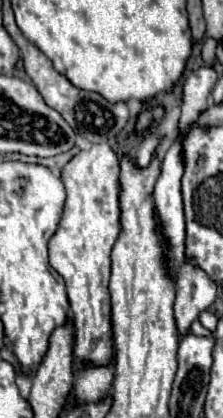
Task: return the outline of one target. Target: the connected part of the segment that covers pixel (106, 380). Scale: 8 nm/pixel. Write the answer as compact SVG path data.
M88 366L84 370L80 370L76 374L74 380L74 396L80 402L98 402L100 398L104 398L112 386L112 378L114 378L114 368L104 366L104 368L96 368L96 366Z

